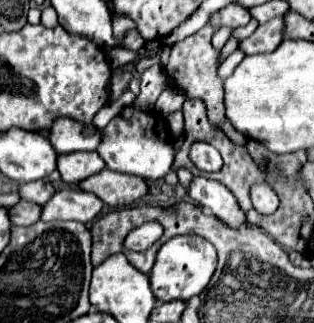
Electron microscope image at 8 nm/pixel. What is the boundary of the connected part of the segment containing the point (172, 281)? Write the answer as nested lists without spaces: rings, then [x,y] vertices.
[[[176,236],[158,250],[154,268],[150,272],[150,288],[160,302],[170,302],[176,298],[190,300],[208,286],[214,270],[216,270],[216,248],[208,240],[200,236]]]

